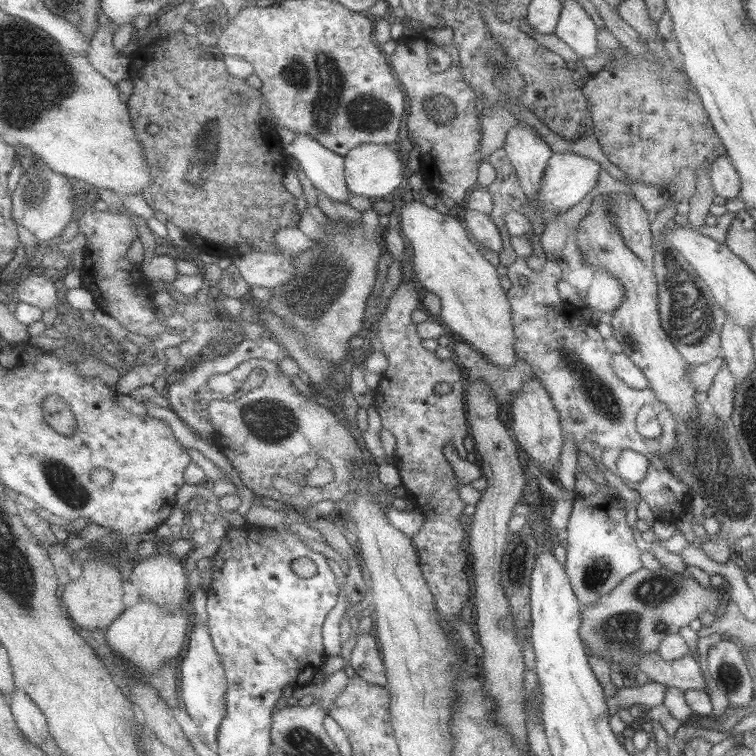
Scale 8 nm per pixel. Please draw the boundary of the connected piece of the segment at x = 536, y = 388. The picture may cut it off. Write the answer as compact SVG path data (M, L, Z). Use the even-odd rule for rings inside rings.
M537 376L525 380L523 389L519 391L519 395L515 397L512 404L514 419L512 430L518 444L526 451L531 460L552 474L552 469L558 464L564 436L561 418L559 418L558 410L555 410L550 394L547 386L543 385L543 381L539 381Z

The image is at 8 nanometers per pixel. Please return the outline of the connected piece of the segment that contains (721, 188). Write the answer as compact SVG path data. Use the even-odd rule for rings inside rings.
M726 153L718 156L709 169L712 189L716 196L721 199L739 196L740 178Z

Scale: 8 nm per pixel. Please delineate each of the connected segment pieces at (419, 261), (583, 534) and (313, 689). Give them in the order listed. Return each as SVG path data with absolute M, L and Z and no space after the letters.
M419 198L402 206L399 218L401 233L412 247L416 280L427 292L441 297L440 318L493 364L501 368L516 367L517 334L508 291L501 286L496 266L481 254L465 222L442 214Z
M601 492L576 496L566 526L566 559L563 568L570 576L575 596L583 607L592 605L613 590L626 576L639 570L641 551L637 549L633 532L619 512L616 496Z
M342 668L328 677L325 677L320 684L308 684L293 688L291 695L298 700L304 695L310 694L313 696L314 704L322 706L329 715L333 703L347 688L349 681L350 676L345 674Z

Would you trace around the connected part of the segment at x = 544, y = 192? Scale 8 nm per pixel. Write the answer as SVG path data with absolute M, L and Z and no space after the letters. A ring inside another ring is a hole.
M555 152L546 168L538 200L550 212L570 210L595 186L599 169L592 159L576 153Z

